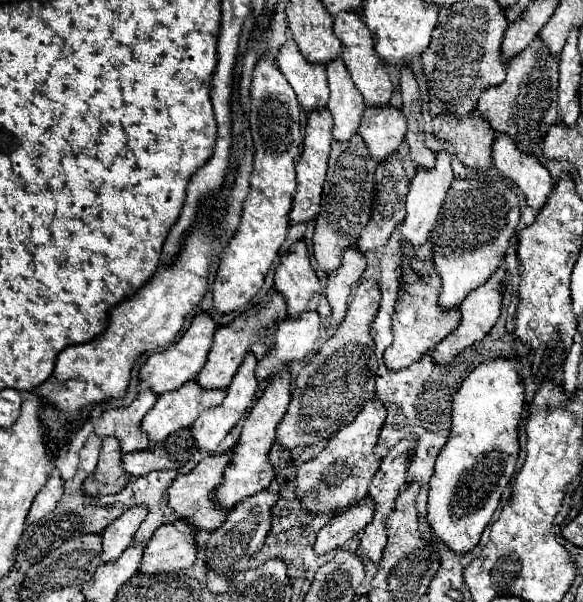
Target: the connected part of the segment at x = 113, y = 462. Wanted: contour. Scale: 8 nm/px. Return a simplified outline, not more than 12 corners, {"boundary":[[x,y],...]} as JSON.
{"boundary":[[108,437],[96,471],[84,481],[88,495],[122,491],[122,471],[118,439]]}

